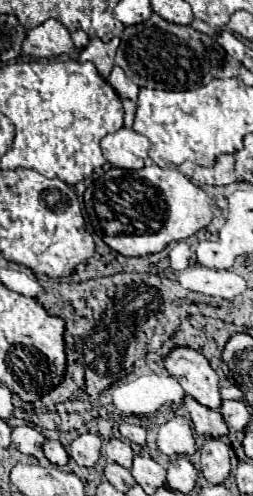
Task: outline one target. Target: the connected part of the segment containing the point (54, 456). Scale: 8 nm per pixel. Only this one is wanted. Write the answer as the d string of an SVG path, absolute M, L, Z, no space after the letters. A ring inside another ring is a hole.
M46 440L44 444L44 454L46 458L56 464L56 466L64 466L68 462L68 452L64 450L64 446L60 444L60 440Z

